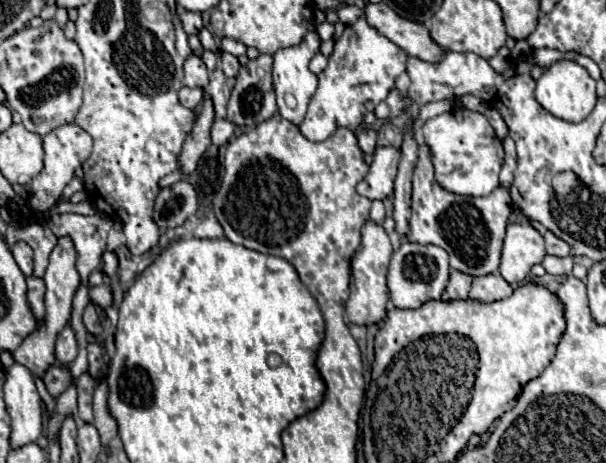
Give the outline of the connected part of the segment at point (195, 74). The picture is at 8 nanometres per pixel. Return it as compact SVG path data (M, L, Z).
M194 54L184 62L182 84L184 86L198 86L198 88L204 88L208 84L208 70L206 70L204 62Z

